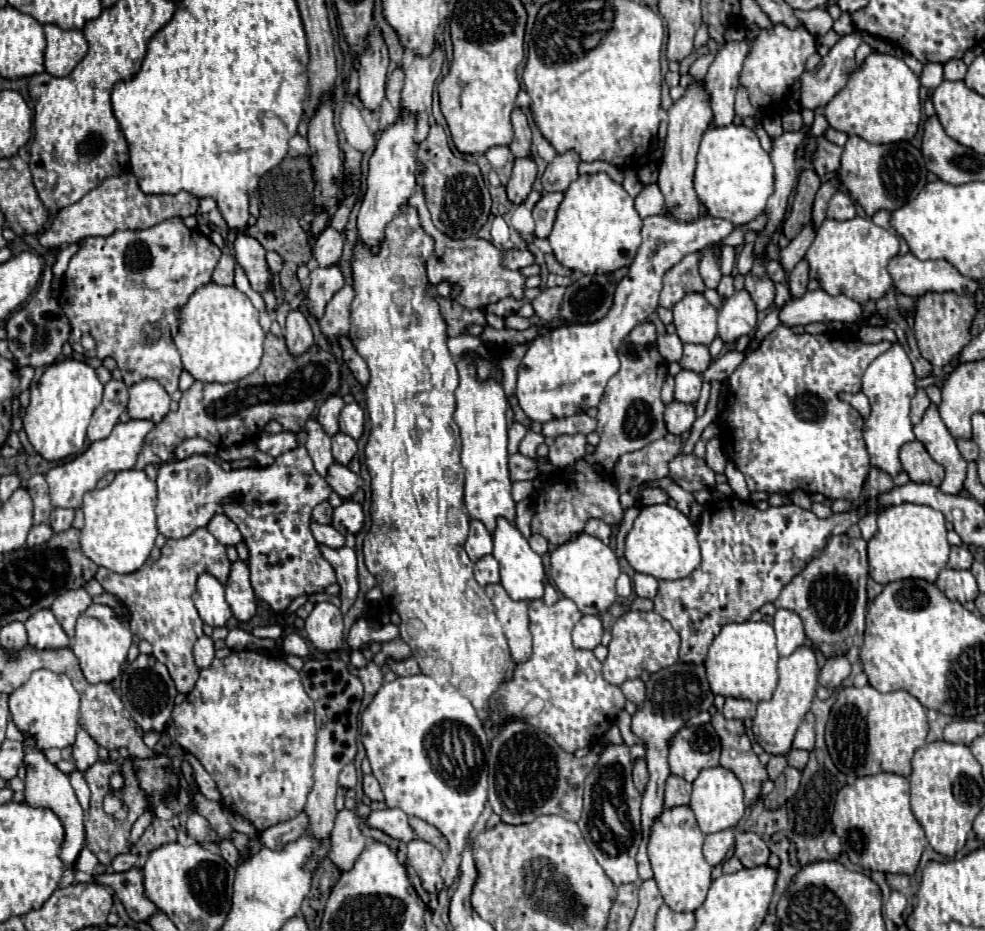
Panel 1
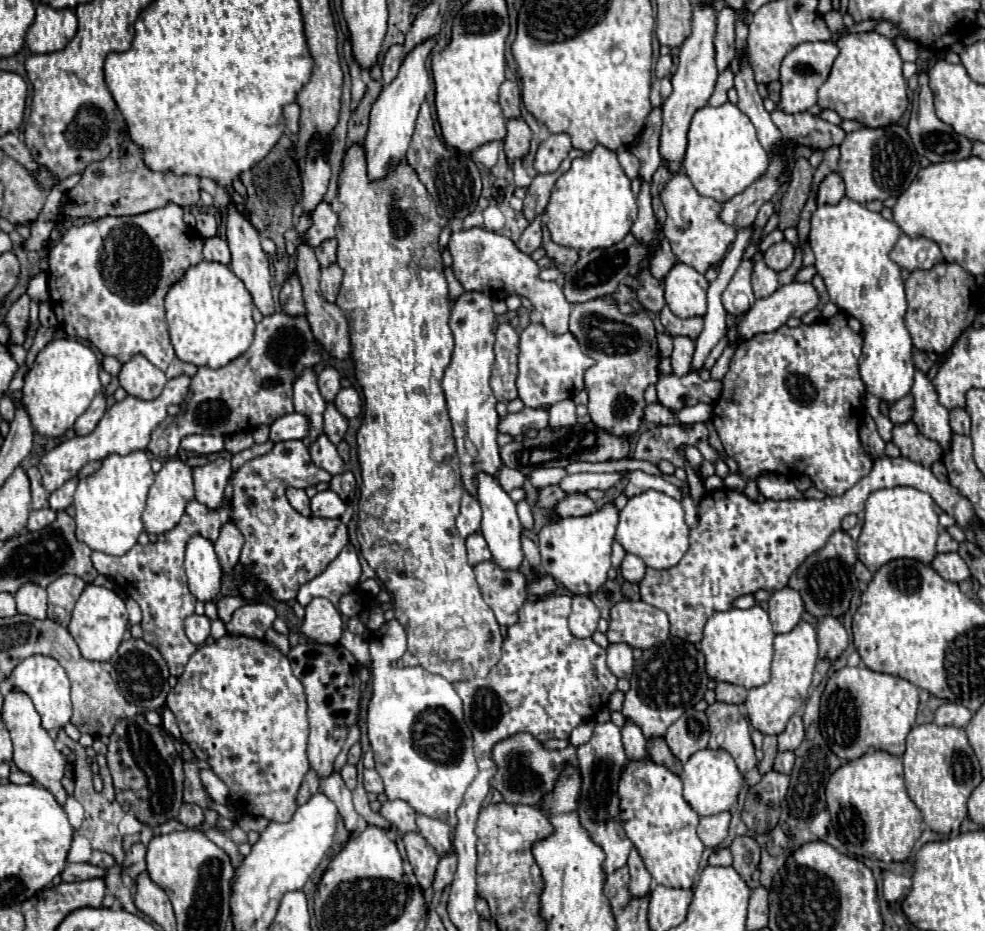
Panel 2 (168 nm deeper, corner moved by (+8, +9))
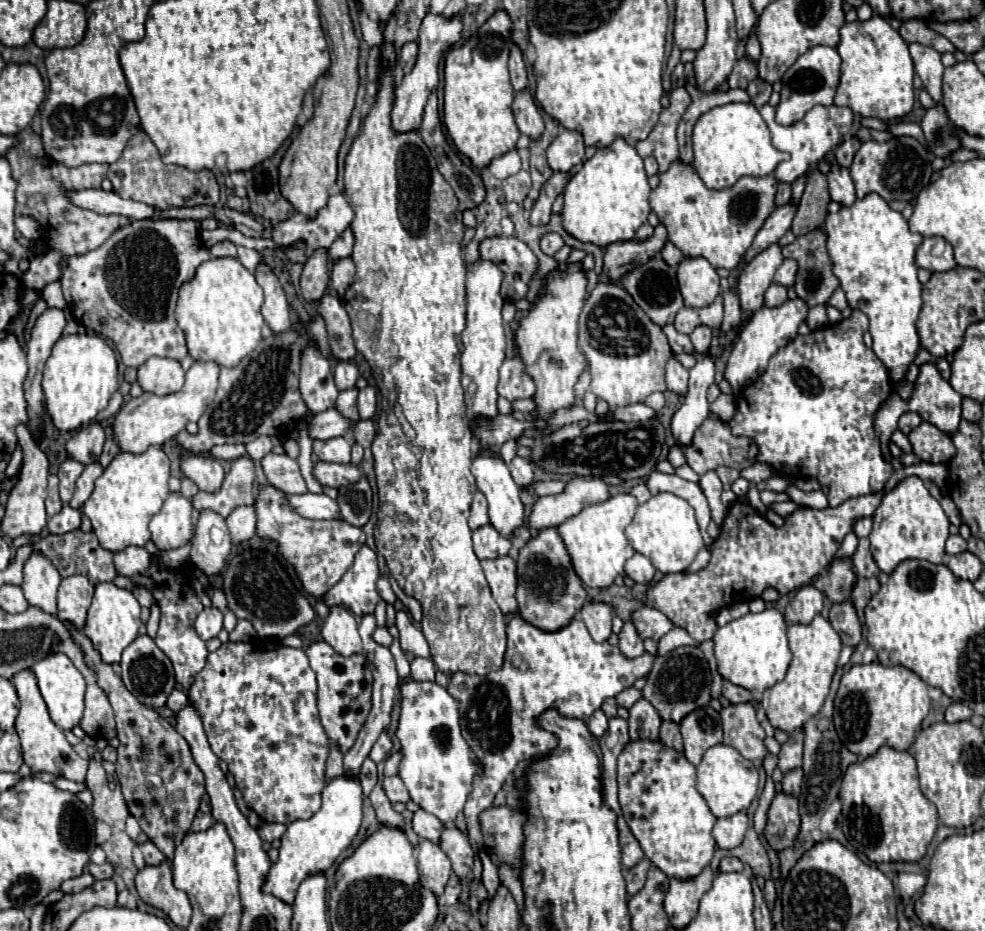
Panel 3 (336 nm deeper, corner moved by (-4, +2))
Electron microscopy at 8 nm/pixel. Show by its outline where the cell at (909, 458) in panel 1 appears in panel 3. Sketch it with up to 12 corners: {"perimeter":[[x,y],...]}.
{"perimeter":[[926,421],[912,429],[912,453],[928,463],[948,463],[952,439]]}

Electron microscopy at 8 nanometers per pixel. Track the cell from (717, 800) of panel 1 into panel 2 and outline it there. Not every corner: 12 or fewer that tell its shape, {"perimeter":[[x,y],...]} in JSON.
{"perimeter":[[726,750],[684,764],[686,802],[700,814],[730,810],[744,778]]}

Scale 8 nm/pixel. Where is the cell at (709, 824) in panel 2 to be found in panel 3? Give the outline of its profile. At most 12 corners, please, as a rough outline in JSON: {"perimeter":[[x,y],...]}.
{"perimeter":[[744,811],[718,819],[712,837],[720,849],[734,849],[744,839]]}

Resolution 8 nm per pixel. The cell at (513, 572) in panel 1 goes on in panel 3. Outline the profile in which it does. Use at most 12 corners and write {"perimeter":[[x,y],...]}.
{"perimeter":[[474,453],[472,473],[492,527],[506,539],[524,525],[520,489],[500,457]]}

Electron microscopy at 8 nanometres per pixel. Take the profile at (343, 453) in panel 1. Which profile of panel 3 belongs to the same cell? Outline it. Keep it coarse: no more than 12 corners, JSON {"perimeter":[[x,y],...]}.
{"perimeter":[[348,389],[336,399],[336,409],[350,423],[358,421],[358,389]]}

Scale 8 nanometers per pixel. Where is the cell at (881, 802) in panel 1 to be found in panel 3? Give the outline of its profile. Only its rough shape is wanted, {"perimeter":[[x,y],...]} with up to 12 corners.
{"perimeter":[[908,751],[850,765],[844,837],[872,863],[916,863],[938,829]]}

